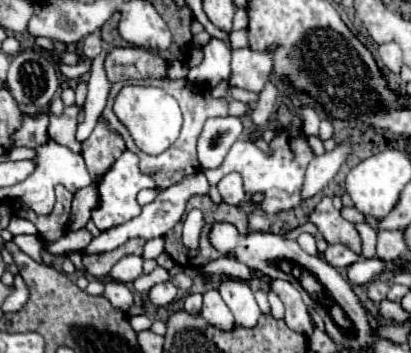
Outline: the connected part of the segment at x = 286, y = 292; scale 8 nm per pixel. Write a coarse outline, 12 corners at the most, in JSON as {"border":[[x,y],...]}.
{"border":[[270,276],[258,280],[286,306],[284,322],[292,330],[310,336],[312,318],[298,290],[290,282]]}

